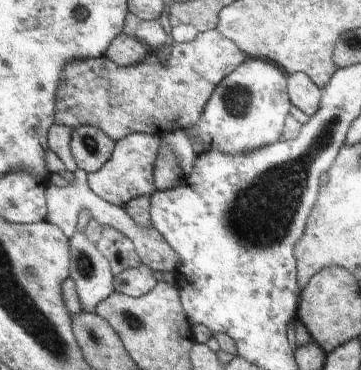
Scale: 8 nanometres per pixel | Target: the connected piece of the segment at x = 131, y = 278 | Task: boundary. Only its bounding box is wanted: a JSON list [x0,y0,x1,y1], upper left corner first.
[113,264,158,298]

